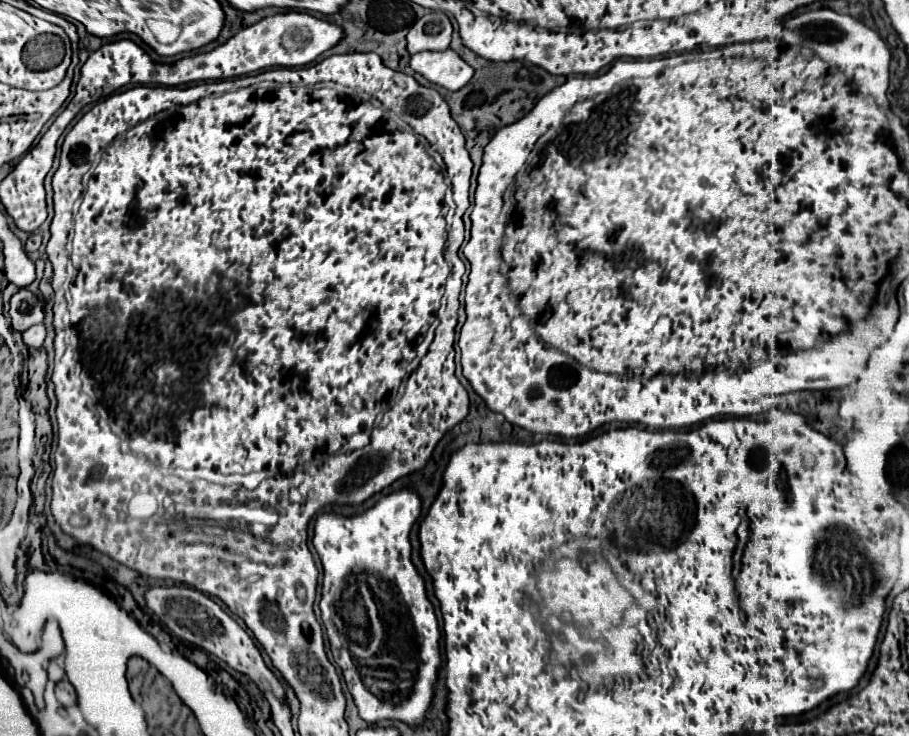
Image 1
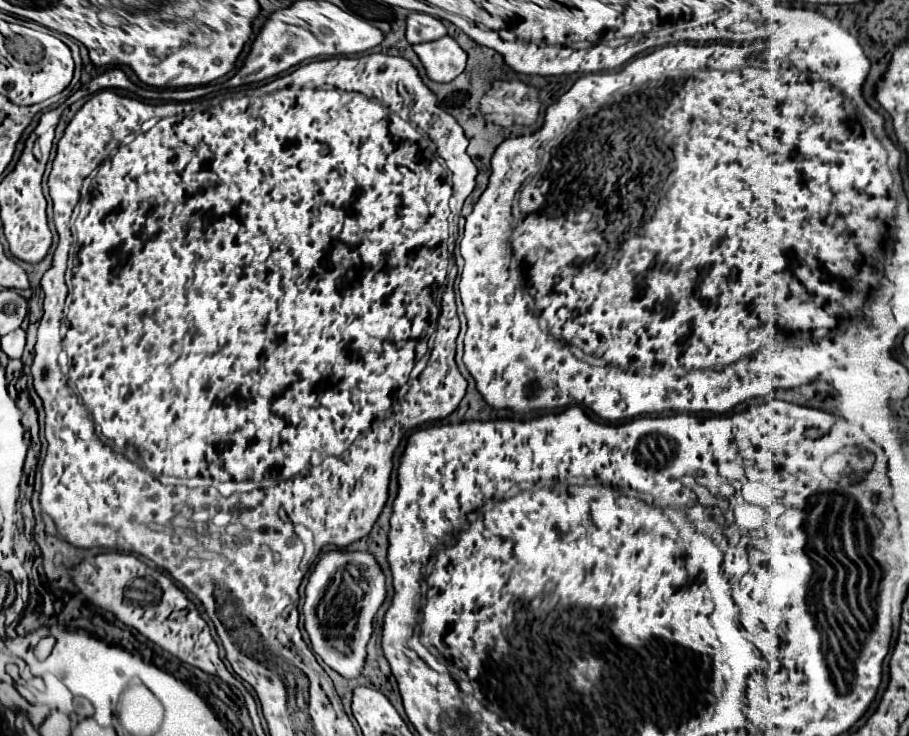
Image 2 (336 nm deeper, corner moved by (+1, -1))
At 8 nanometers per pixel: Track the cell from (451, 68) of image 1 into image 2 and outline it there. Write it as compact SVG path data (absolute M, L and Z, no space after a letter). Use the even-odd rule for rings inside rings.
M444 36L434 42L416 44L414 52L426 68L426 74L434 82L450 82L462 74L466 66L466 52L452 36Z

